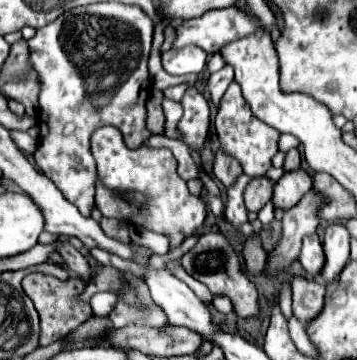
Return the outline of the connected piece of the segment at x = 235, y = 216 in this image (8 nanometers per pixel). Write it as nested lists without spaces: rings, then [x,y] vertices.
[[[241,174],[233,186],[227,188],[227,202],[225,202],[225,218],[227,222],[231,222],[233,226],[241,226],[247,222],[247,210],[243,204],[243,192],[247,188],[251,178],[247,178],[247,174]]]

